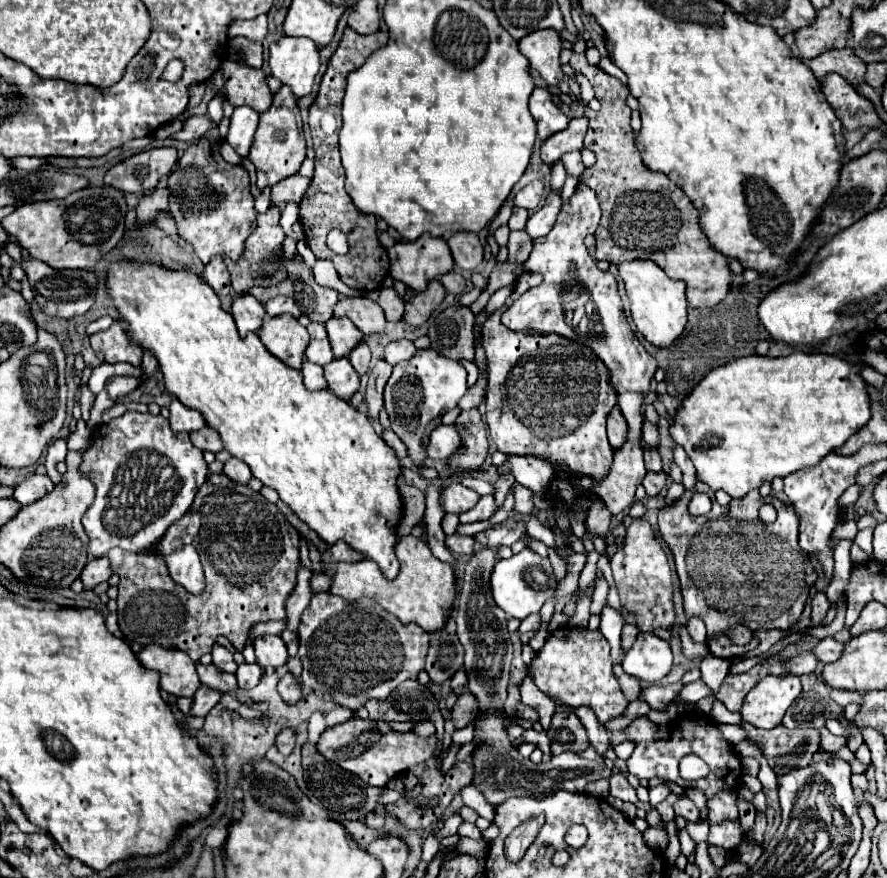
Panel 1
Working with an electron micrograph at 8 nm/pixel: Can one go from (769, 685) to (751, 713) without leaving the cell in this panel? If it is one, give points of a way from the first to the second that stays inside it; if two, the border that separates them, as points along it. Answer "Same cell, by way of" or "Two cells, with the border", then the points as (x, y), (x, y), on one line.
Same cell, by way of (758, 698)

